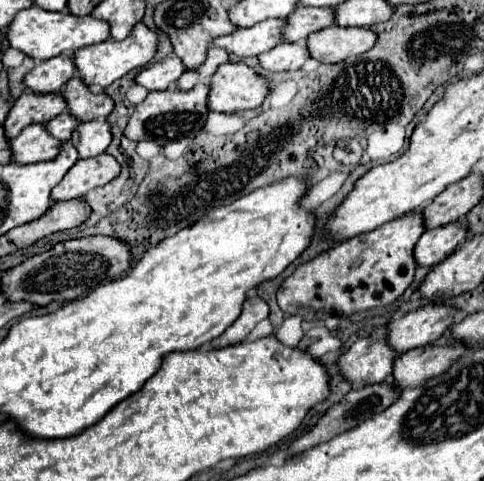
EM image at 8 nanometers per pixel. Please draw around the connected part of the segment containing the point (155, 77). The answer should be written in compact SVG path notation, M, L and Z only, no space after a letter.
M167 56L161 62L145 66L141 72L135 76L135 84L147 88L149 92L153 90L169 90L175 80L185 72L183 62L177 56Z

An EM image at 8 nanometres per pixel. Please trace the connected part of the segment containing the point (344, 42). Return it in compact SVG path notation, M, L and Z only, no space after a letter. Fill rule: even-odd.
M327 26L307 38L311 58L323 64L337 64L351 56L359 56L373 48L377 36L369 28L341 28Z

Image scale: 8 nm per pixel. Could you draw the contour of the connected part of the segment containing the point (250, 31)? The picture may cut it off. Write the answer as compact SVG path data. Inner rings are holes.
M263 20L251 28L237 28L227 36L219 36L211 40L211 44L225 48L235 56L259 56L261 52L267 52L281 44L283 26L285 20Z

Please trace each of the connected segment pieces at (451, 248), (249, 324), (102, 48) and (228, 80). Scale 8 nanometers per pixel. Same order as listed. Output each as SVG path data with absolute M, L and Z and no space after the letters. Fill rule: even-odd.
M467 220L453 222L441 228L425 230L415 246L415 260L419 266L437 266L443 262L449 254L455 252L455 248L467 240Z
M261 296L249 298L243 304L241 316L219 338L215 338L211 344L215 348L219 348L219 346L229 346L233 342L243 342L243 338L247 338L247 334L257 326L257 322L261 322L267 316L269 316L269 304Z
M143 22L135 24L135 28L131 30L131 34L117 42L117 40L105 40L87 48L79 48L75 52L75 68L77 68L77 76L87 84L87 86L109 86L111 82L119 80L121 76L125 76L127 72L135 70L135 68L143 68L145 64L149 64L149 60L155 56L157 52L157 36L155 32L151 32Z
M221 64L209 82L207 108L233 114L259 108L269 92L269 82L245 64Z

